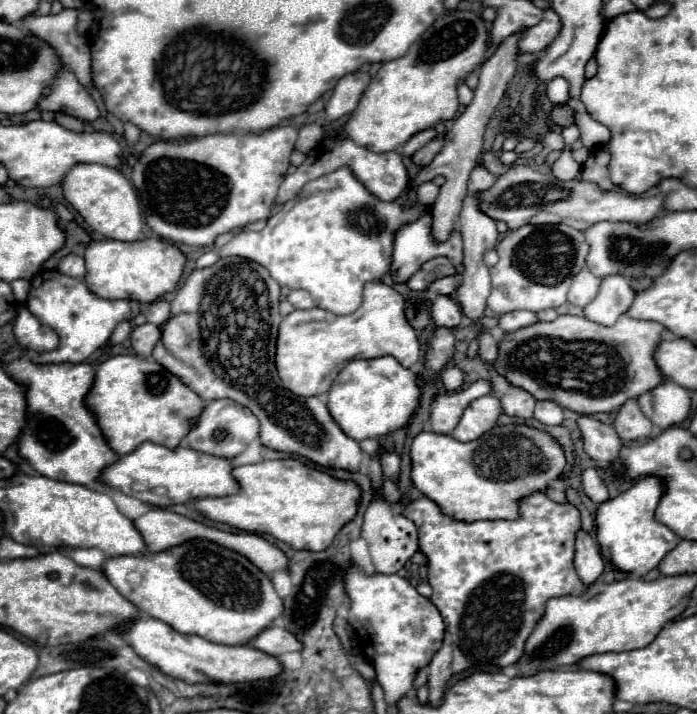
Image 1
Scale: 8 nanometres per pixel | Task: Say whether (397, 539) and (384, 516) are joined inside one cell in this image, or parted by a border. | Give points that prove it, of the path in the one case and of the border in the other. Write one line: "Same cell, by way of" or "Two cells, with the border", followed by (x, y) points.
Same cell, by way of (392, 528)

